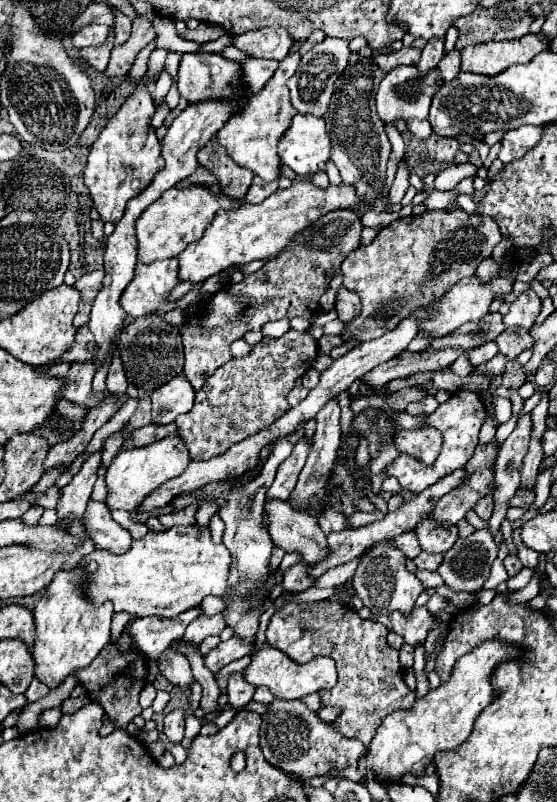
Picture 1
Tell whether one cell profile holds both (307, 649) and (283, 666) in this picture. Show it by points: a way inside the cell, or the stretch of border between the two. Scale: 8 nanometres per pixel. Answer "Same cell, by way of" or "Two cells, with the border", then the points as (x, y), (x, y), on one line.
Two cells, with the border (267, 645), (279, 649), (279, 651), (288, 655), (295, 663), (305, 664), (320, 656), (331, 658), (335, 661), (338, 675)

